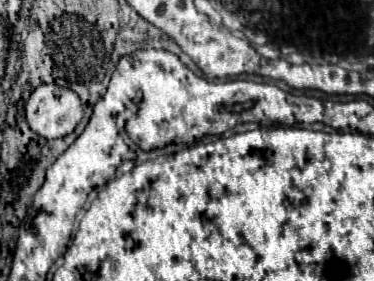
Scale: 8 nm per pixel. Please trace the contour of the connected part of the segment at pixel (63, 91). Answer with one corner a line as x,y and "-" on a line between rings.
41,84
25,104
29,128
47,138
65,138
83,118
83,102
71,90
57,84

